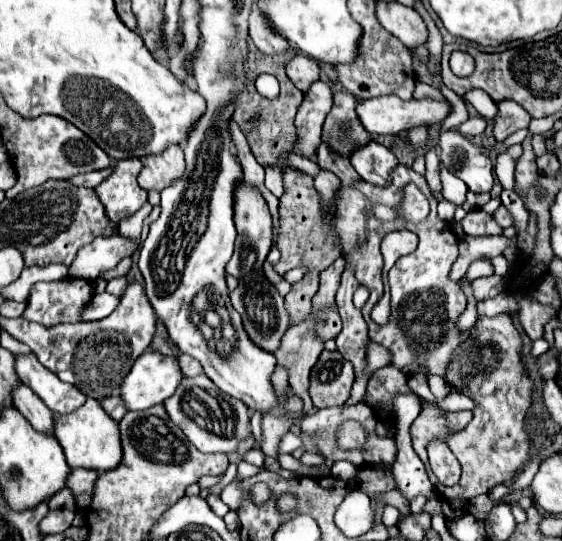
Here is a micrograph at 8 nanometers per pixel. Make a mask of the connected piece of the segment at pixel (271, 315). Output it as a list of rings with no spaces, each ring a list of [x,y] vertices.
[[[244,177],[236,183],[236,191],[234,191],[234,223],[238,231],[236,251],[230,263],[226,265],[226,273],[234,275],[240,281],[240,285],[236,291],[230,293],[230,299],[234,309],[242,315],[248,337],[252,337],[252,341],[262,349],[274,353],[280,347],[280,337],[290,325],[288,325],[288,313],[284,309],[284,297],[276,291],[274,285],[268,283],[268,279],[262,273],[262,263],[266,261],[266,255],[270,251],[272,217],[260,189],[246,183]]]

